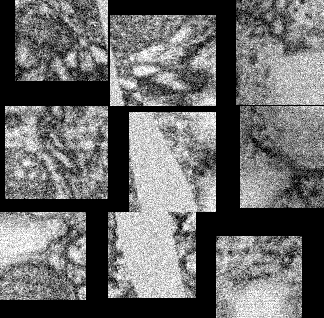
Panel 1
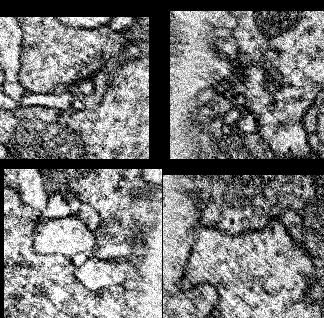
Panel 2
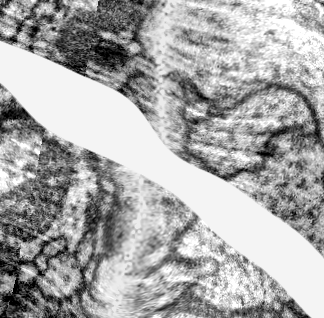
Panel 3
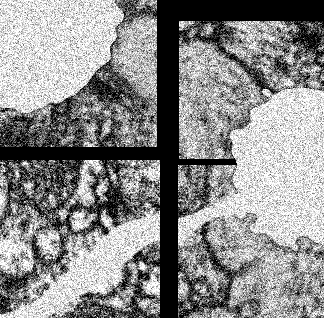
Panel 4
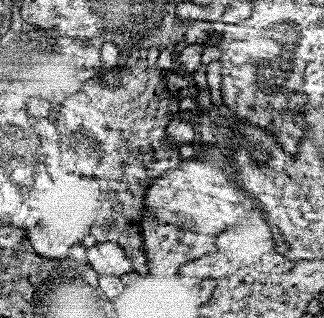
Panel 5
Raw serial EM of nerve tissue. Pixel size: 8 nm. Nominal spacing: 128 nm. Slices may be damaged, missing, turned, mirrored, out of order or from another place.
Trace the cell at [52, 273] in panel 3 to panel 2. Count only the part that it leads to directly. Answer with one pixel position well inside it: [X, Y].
[68, 236]

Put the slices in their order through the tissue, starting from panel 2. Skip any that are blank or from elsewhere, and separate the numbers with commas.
2, 5, 1, 4, 3

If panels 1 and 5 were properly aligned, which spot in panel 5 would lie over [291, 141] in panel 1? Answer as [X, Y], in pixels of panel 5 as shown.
[261, 180]

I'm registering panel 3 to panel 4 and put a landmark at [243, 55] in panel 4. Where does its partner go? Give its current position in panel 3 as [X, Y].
[289, 5]

